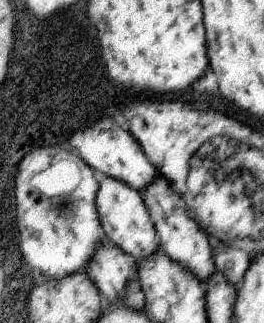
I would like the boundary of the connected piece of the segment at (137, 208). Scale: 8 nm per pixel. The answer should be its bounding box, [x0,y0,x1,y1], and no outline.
[96,177,160,263]

